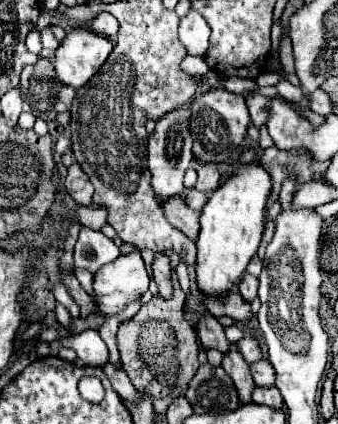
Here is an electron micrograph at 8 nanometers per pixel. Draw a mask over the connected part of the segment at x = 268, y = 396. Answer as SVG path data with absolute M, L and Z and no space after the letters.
M254 387L252 401L260 405L268 405L268 407L284 407L284 401L276 387Z

